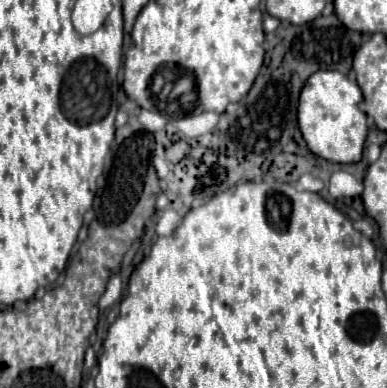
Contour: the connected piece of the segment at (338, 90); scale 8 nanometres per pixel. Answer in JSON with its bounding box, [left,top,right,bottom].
[297,70,367,164]

